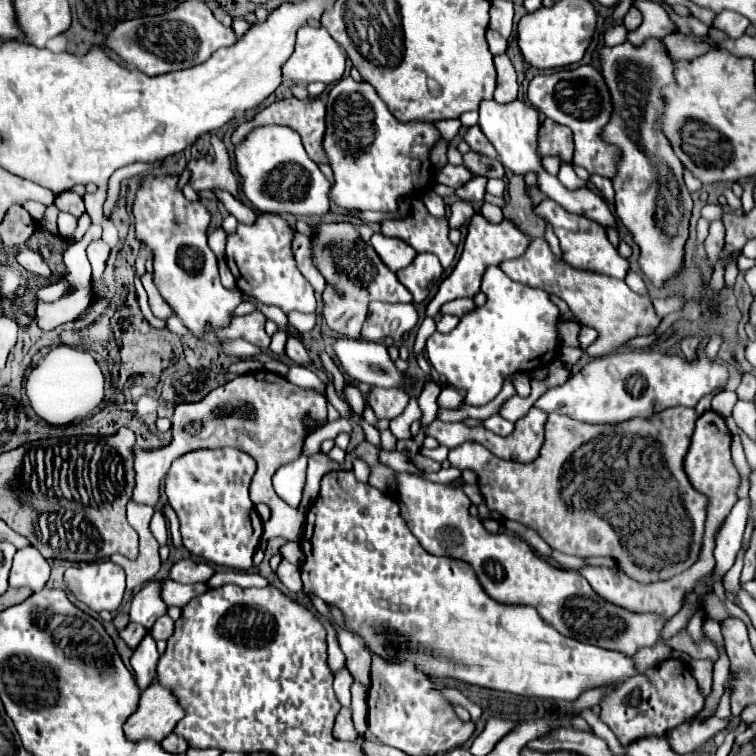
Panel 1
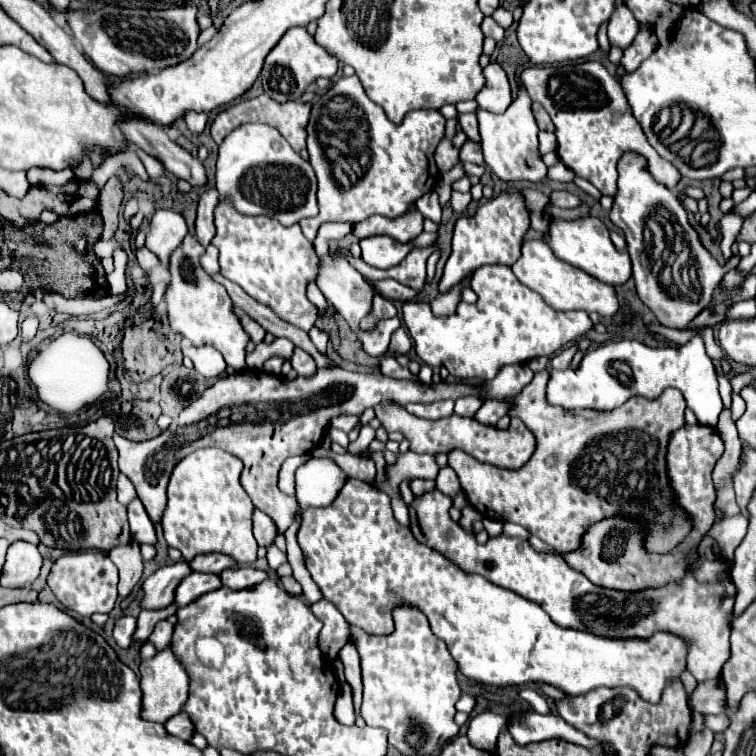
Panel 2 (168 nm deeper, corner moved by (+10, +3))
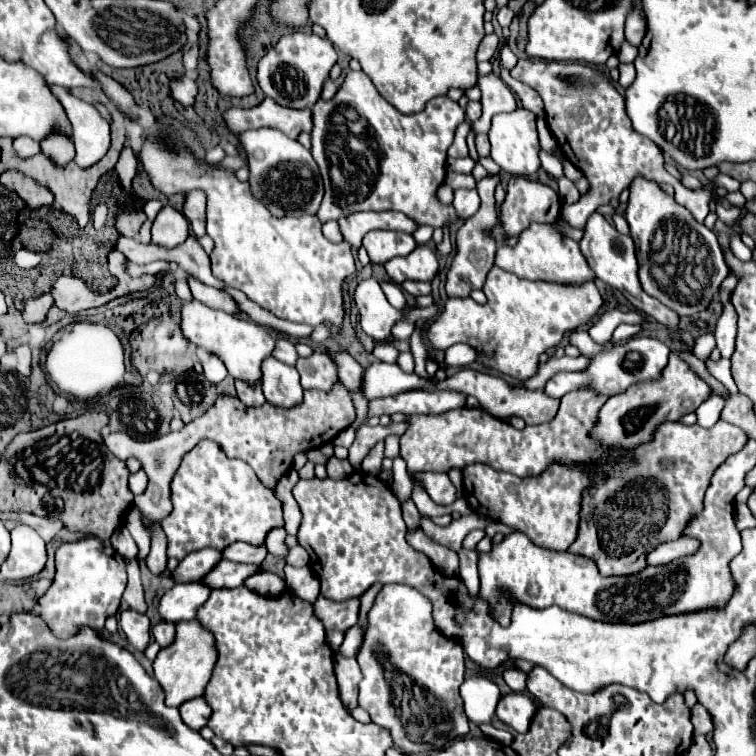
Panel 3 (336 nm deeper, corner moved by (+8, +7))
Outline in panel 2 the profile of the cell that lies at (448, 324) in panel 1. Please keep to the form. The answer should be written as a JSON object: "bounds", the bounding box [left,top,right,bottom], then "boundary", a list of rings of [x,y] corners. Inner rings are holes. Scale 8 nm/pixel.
{"bounds":[431,282,469,316],"boundary":[[[463,282],[461,286],[453,286],[453,290],[447,290],[445,294],[439,294],[433,302],[431,302],[431,308],[433,308],[433,312],[437,314],[437,316],[449,316],[449,314],[453,314],[453,310],[457,308],[457,304],[461,302],[461,292],[463,292],[463,288],[465,286],[469,286],[469,282]]]}

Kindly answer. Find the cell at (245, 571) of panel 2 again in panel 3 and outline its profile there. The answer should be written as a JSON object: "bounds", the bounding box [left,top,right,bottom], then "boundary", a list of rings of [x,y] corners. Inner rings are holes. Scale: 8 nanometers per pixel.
{"bounds":[243,570,287,594],"boundary":[[[267,570],[255,572],[255,574],[249,576],[243,584],[245,584],[249,590],[255,590],[257,594],[283,594],[285,588],[287,588],[283,578],[279,578],[279,576],[273,574],[273,572],[267,572]]]}

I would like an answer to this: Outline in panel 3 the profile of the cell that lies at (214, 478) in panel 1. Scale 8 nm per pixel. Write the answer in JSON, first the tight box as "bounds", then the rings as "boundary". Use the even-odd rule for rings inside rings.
{"bounds":[161,442,283,560],"boundary":[[[199,442],[181,462],[171,482],[173,512],[161,522],[169,548],[167,556],[183,560],[187,554],[203,548],[223,550],[233,542],[263,546],[271,528],[283,526],[281,502],[267,490],[255,472],[237,458],[223,454],[219,444]]]}

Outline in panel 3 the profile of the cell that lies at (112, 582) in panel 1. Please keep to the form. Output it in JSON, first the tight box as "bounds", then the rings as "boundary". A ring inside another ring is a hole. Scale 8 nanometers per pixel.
{"bounds":[39,538,127,638],"boundary":[[[85,538],[73,544],[61,544],[55,552],[55,578],[51,588],[39,598],[39,612],[57,638],[69,638],[79,626],[101,630],[105,618],[117,614],[121,594],[127,584],[127,572],[119,552],[99,538]]]}

